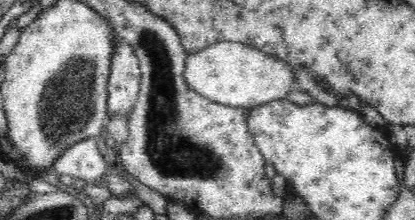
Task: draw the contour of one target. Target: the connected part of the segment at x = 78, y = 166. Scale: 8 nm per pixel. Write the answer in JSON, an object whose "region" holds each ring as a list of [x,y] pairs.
{"region":[[[86,138],[67,147],[52,164],[53,171],[92,183],[99,183],[107,173],[104,155],[97,151],[98,138]]]}

